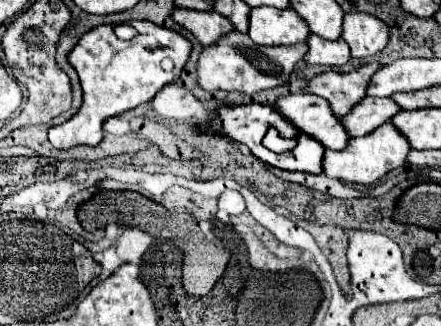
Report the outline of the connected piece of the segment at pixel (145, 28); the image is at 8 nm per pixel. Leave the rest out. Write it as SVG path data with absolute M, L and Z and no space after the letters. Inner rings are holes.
M134 20L130 26L136 28L138 34L128 42L120 40L110 24L96 26L88 30L68 54L68 62L74 66L80 78L84 100L80 110L68 122L50 128L48 140L54 148L68 150L82 144L98 146L102 140L102 124L108 118L150 102L162 86L180 76L192 44L182 34L146 20Z

